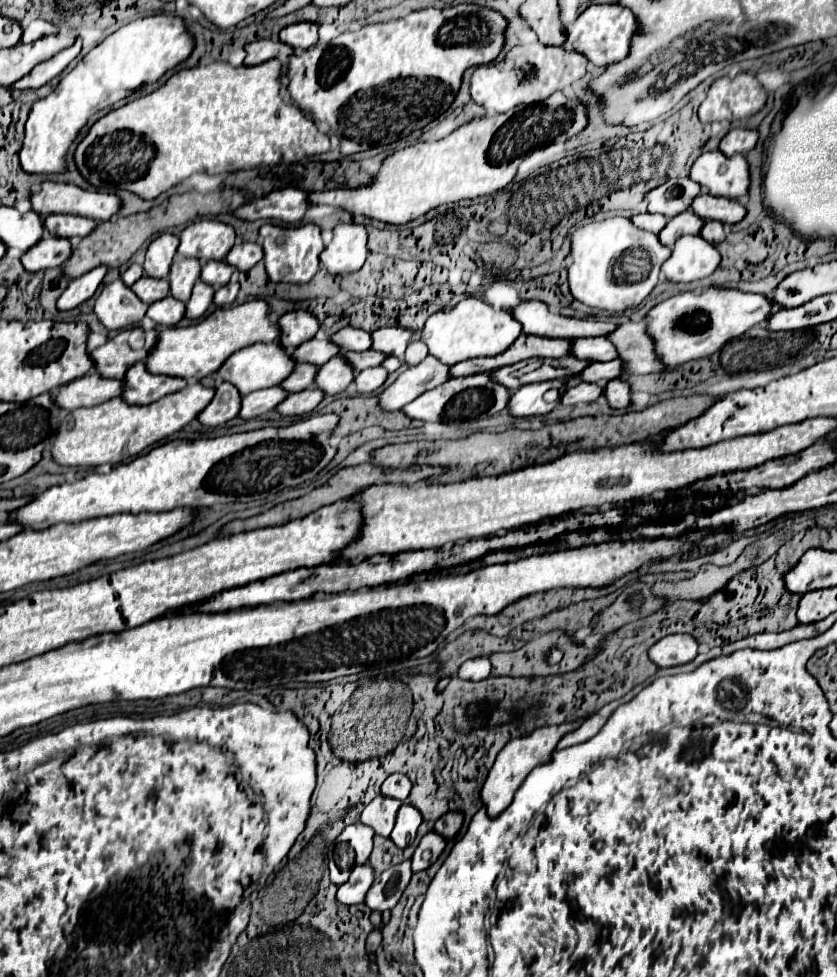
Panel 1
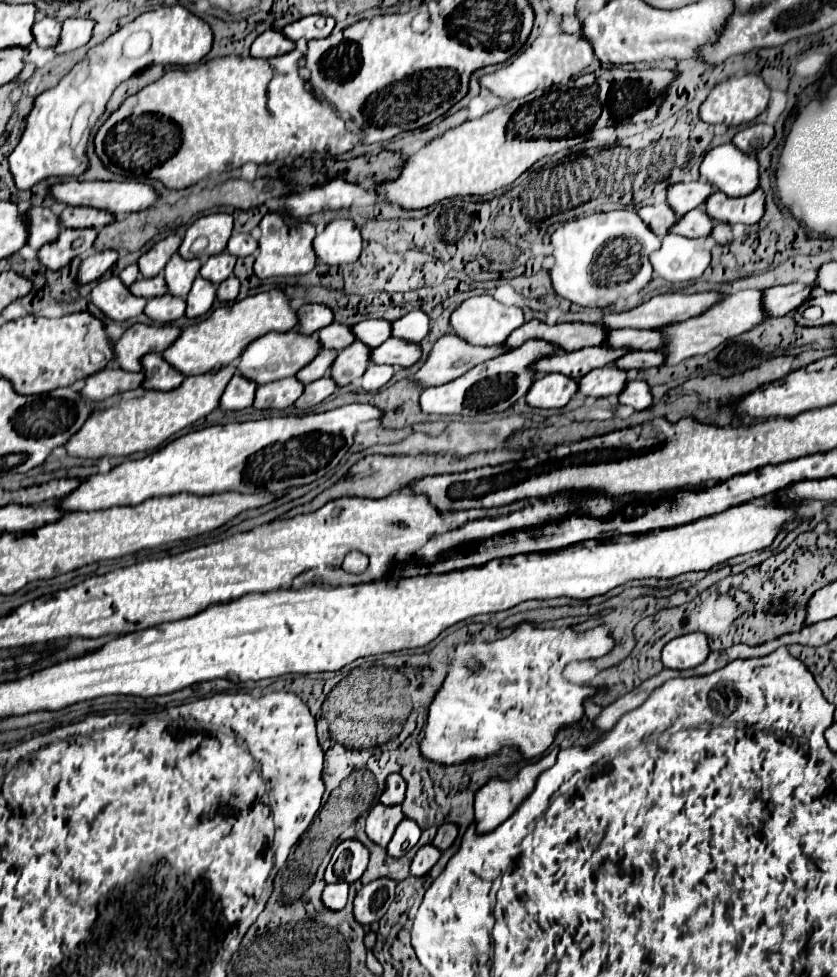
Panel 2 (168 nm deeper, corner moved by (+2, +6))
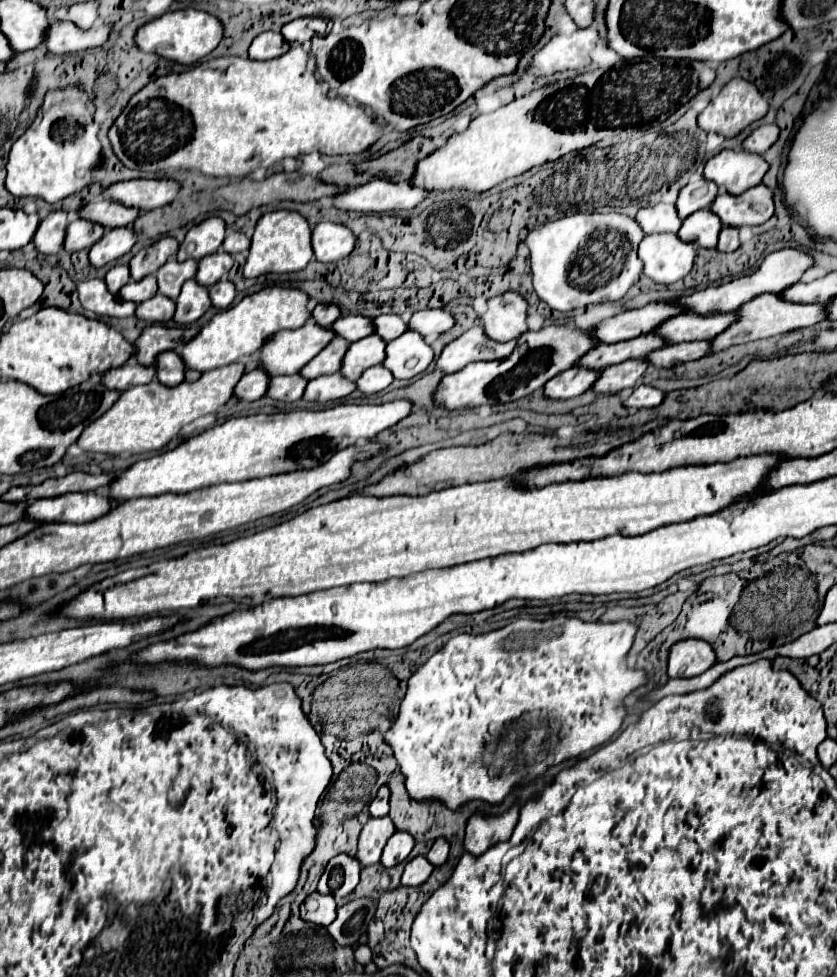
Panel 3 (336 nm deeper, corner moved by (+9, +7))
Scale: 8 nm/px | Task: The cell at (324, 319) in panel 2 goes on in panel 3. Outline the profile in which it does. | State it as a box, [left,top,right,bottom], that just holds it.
[313,303,341,327]

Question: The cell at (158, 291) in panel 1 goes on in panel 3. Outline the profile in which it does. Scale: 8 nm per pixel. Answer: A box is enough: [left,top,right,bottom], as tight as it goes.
[119,275,157,303]

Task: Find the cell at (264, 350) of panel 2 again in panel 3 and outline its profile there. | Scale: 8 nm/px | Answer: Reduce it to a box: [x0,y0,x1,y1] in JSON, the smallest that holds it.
[261,317,335,377]

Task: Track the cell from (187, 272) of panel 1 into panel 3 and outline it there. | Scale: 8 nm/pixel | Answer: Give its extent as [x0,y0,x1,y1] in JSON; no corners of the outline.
[157,257,197,299]

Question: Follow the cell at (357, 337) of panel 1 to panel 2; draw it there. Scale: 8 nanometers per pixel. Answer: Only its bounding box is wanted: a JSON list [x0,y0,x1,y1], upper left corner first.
[352,320,390,348]

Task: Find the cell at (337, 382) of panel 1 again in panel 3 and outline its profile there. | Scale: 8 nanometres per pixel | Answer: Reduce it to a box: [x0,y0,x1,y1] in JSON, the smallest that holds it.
[341,335,387,381]

